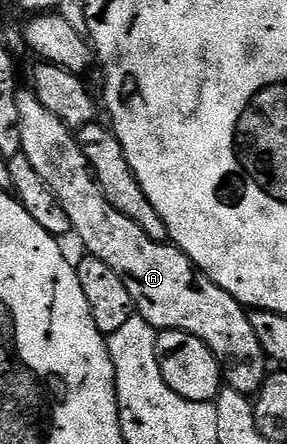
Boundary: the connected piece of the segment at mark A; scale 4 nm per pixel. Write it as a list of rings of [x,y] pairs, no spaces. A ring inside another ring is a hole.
[[[32,88],[18,89],[17,107],[21,153],[27,156],[27,160],[31,160],[31,168],[39,172],[43,184],[47,184],[47,188],[55,192],[55,200],[63,204],[63,212],[67,212],[67,217],[73,225],[72,233],[77,234],[78,240],[85,245],[84,253],[115,268],[119,280],[123,280],[123,284],[127,284],[127,292],[131,292],[134,311],[143,320],[147,320],[147,324],[151,324],[154,330],[182,330],[203,340],[203,344],[211,348],[217,363],[221,365],[224,385],[246,396],[256,395],[265,382],[267,359],[259,339],[255,337],[255,331],[251,328],[246,307],[236,302],[227,292],[223,292],[223,288],[219,288],[219,284],[212,282],[202,270],[199,270],[179,247],[169,242],[151,240],[151,236],[147,236],[147,232],[143,232],[143,228],[135,224],[135,220],[127,220],[123,212],[111,208],[107,196],[103,196],[97,179],[93,176],[93,169],[89,166],[87,156],[83,156],[83,148],[79,148],[76,133],[70,130],[69,125],[63,120],[59,120],[55,112],[47,112],[47,108],[43,108],[43,103],[39,96],[35,96]]]

